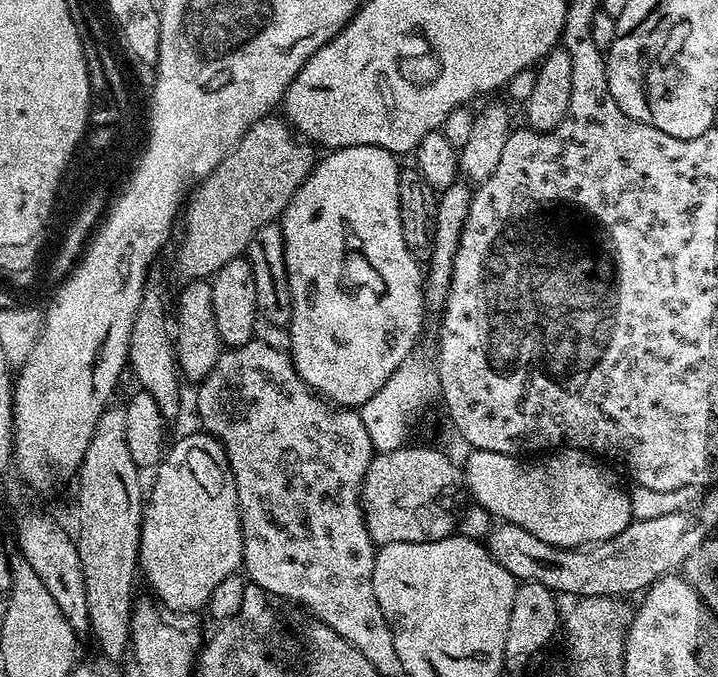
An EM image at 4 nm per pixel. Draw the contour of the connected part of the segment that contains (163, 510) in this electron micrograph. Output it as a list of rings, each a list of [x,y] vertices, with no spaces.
[[[203,430],[192,432],[189,436],[184,436],[176,445],[167,449],[166,455],[154,469],[156,477],[152,480],[152,492],[147,493],[146,503],[144,506],[144,520],[140,524],[140,562],[139,571],[148,579],[148,584],[152,587],[151,595],[165,609],[169,608],[172,612],[196,612],[207,605],[210,594],[214,590],[214,586],[218,586],[218,582],[222,582],[222,578],[230,578],[237,575],[238,569],[244,562],[244,539],[242,538],[242,522],[240,521],[240,503],[238,502],[238,490],[236,489],[236,479],[232,473],[232,467],[228,464],[228,456],[224,452],[224,448],[220,445],[220,441],[209,436]]]

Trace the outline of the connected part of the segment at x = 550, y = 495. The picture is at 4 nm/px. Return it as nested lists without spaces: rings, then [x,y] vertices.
[[[565,448],[547,458],[521,458],[494,454],[490,450],[472,450],[467,454],[468,461],[462,464],[463,483],[472,491],[471,499],[491,512],[493,517],[530,530],[534,538],[542,539],[556,549],[577,549],[601,543],[622,533],[633,521],[629,489],[624,489],[616,481],[611,472],[613,469],[607,463],[578,448]]]

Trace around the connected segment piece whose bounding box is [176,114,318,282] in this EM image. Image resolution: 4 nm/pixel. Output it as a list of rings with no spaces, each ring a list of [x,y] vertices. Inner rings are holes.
[[[269,114],[267,116],[263,116],[263,118],[261,118],[258,122],[254,122],[250,126],[250,130],[246,130],[244,137],[242,137],[242,139],[238,141],[234,147],[232,147],[232,151],[228,153],[228,157],[224,159],[224,161],[222,161],[211,174],[199,181],[197,188],[200,189],[197,190],[196,197],[192,200],[192,205],[190,205],[190,200],[186,211],[183,213],[182,224],[184,220],[184,241],[181,242],[180,249],[176,252],[176,272],[181,276],[181,281],[191,282],[194,280],[211,278],[215,276],[218,269],[222,266],[226,266],[226,262],[230,262],[233,258],[235,258],[235,256],[244,256],[245,253],[247,253],[250,238],[254,238],[254,234],[258,234],[258,230],[262,226],[279,221],[280,217],[284,214],[285,206],[287,206],[290,202],[290,198],[294,198],[294,194],[298,190],[298,186],[302,186],[302,182],[312,172],[312,166],[318,159],[317,153],[314,154],[312,151],[314,151],[313,145],[309,143],[309,141],[297,135],[292,125],[279,115]]]

